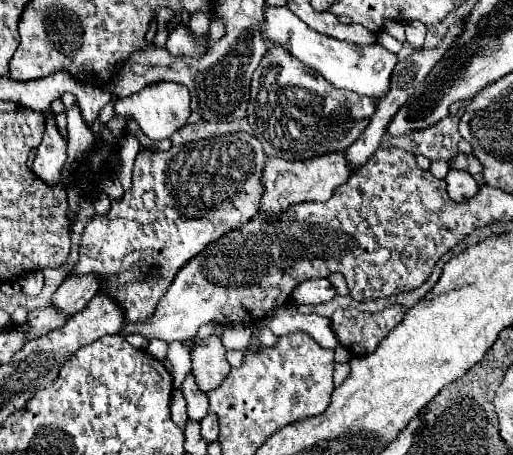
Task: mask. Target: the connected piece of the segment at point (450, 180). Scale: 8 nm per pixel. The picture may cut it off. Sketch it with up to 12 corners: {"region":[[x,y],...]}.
{"region":[[451,169],[445,177],[453,201],[471,199],[479,183],[469,171]]}

